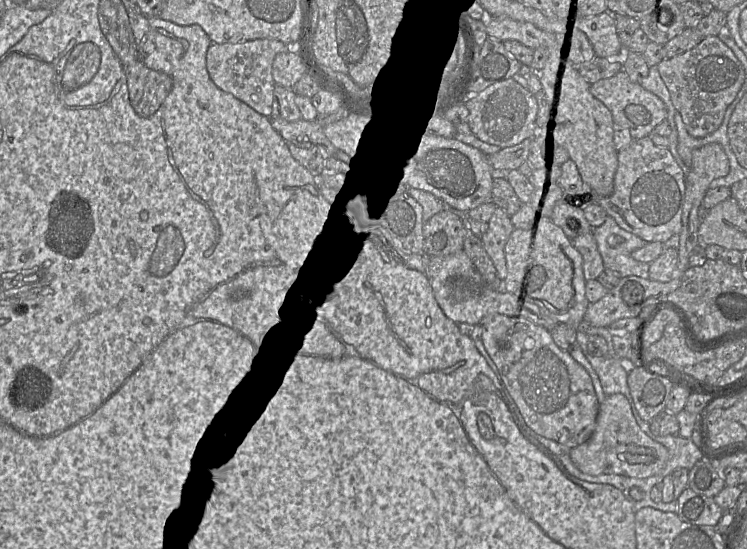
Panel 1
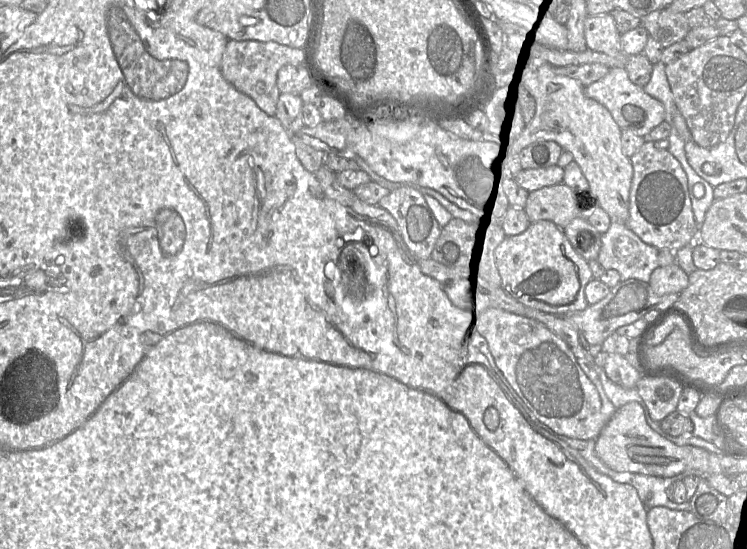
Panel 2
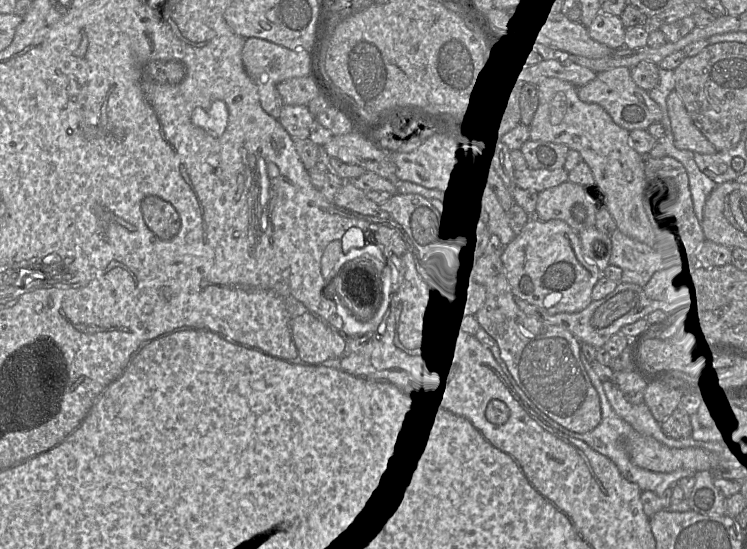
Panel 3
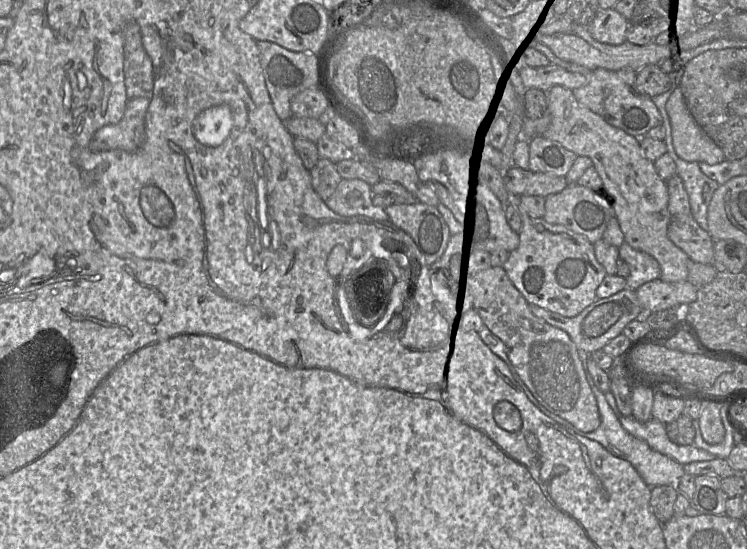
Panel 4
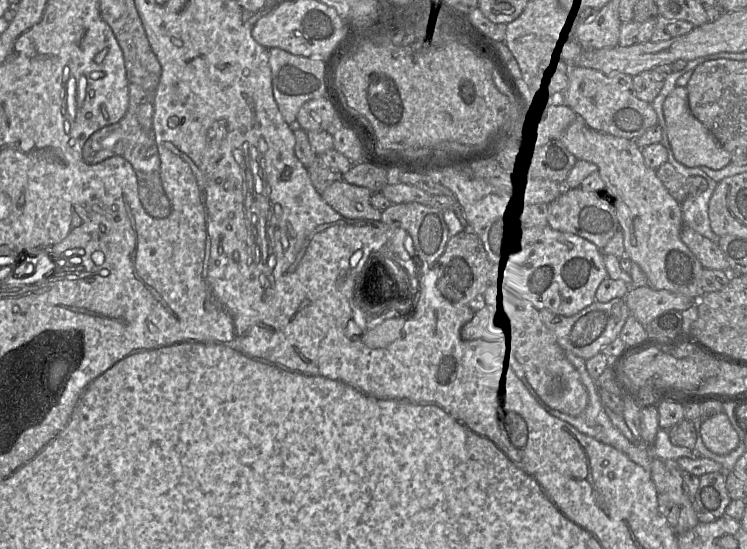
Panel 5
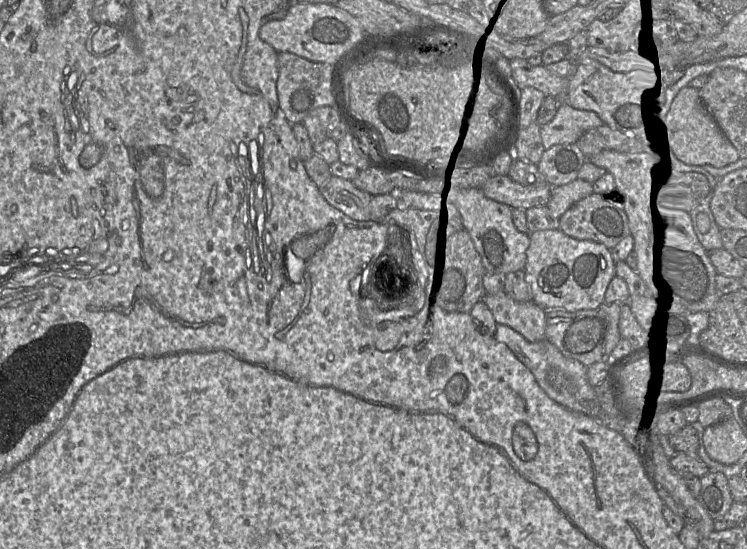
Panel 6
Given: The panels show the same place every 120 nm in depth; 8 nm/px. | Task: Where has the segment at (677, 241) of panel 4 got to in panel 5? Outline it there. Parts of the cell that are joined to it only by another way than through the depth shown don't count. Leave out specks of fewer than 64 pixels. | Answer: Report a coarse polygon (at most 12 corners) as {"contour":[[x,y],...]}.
{"contour":[[688,226],[680,238],[703,268],[729,271],[717,242]]}

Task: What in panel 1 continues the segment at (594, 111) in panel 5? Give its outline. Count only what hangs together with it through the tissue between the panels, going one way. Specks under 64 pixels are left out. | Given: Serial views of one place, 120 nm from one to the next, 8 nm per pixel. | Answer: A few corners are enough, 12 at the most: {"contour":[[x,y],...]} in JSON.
{"contour":[[625,71],[592,84],[633,140],[667,118],[663,101]]}

